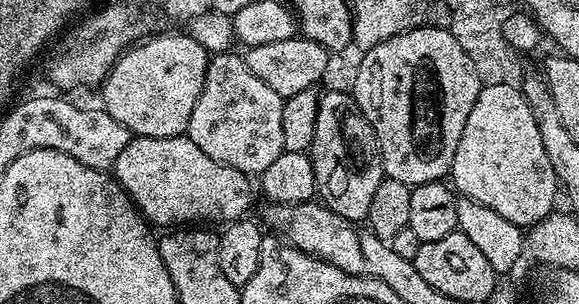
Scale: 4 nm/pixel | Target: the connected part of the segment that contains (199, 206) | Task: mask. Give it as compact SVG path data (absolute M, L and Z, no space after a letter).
M187 135L179 137L138 137L133 136L126 147L119 152L112 168L112 175L137 205L146 221L153 226L178 227L189 223L227 223L241 220L250 205L249 176L229 165L210 159L199 150Z

